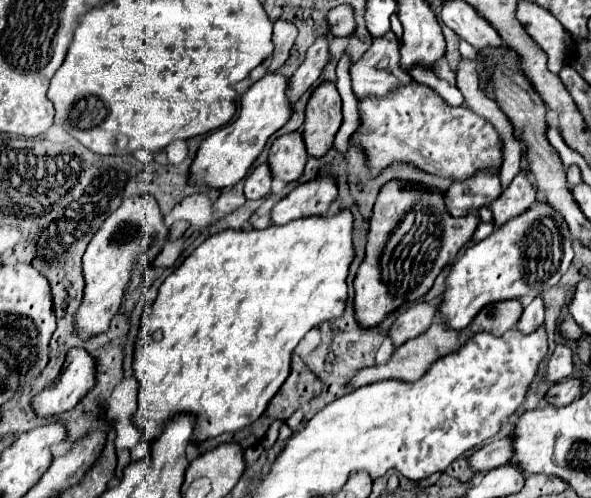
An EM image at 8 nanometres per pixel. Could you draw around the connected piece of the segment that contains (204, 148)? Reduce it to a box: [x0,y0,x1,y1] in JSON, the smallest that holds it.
[190,73,292,191]

